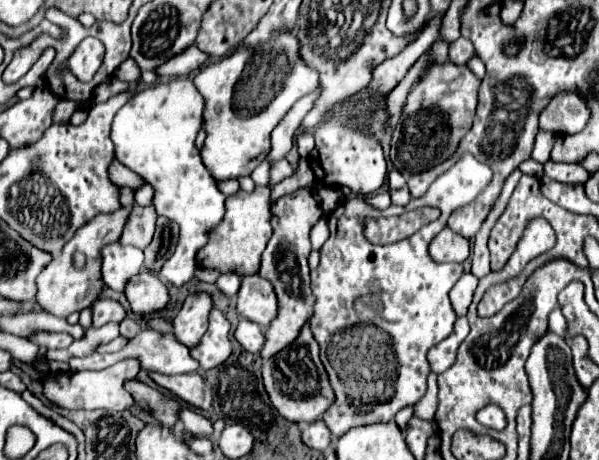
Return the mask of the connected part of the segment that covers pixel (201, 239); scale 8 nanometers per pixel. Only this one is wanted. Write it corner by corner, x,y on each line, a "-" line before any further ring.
189,78
159,80
135,92
115,114
111,126
115,158
155,188
153,206
157,214
179,226
177,250
159,272
163,282
175,286
183,286
195,276
195,256
207,244
211,230
217,228
225,212
225,196
217,190
195,148
195,138
201,130
201,112
203,98

